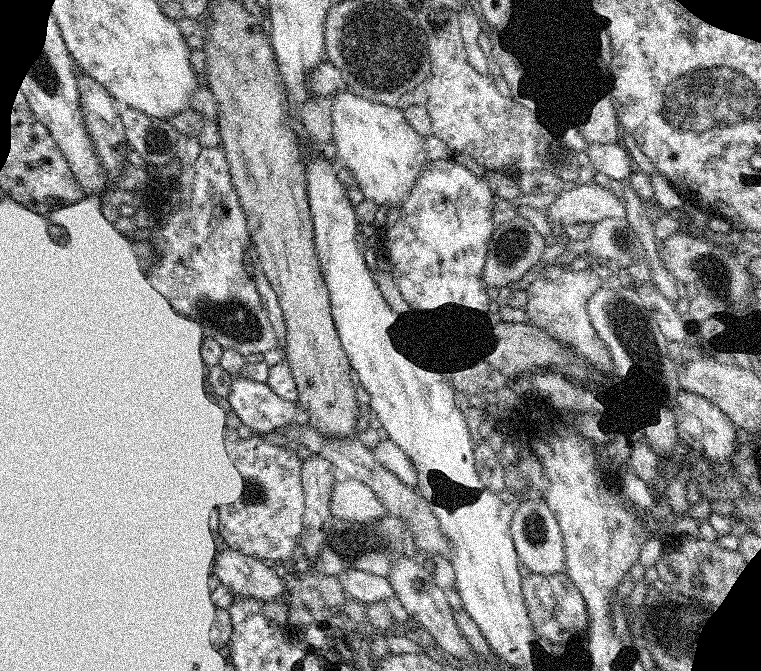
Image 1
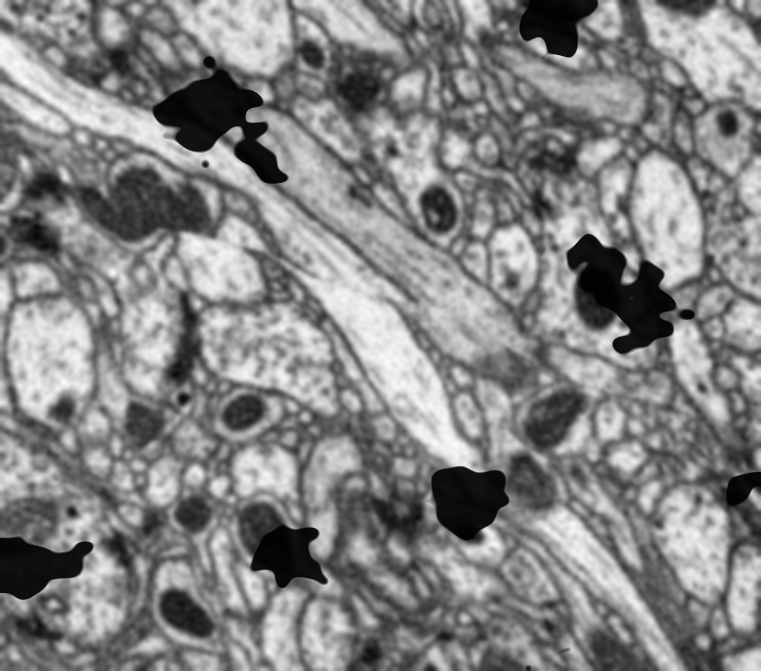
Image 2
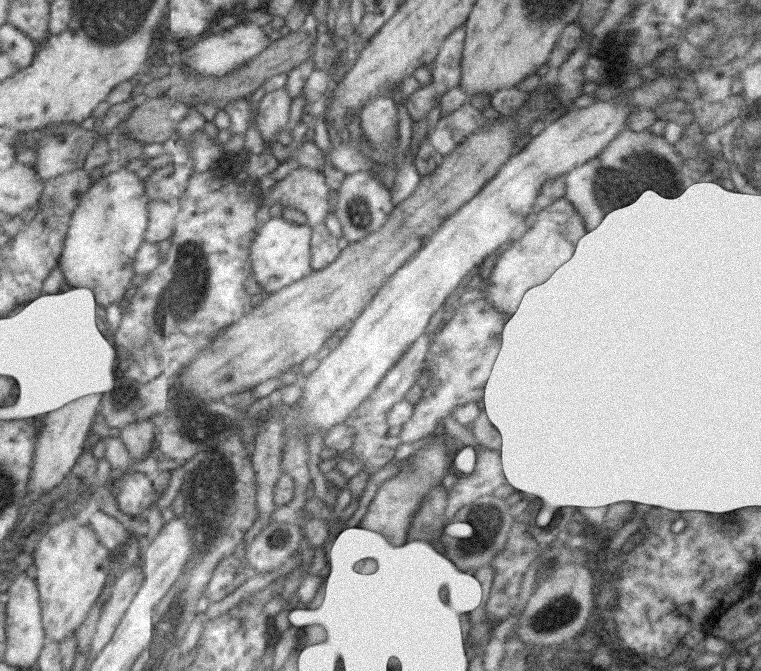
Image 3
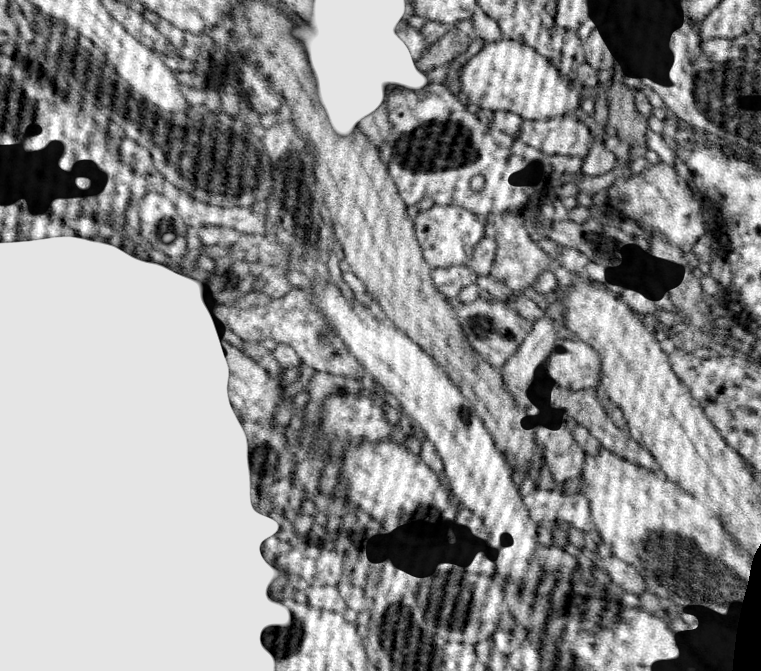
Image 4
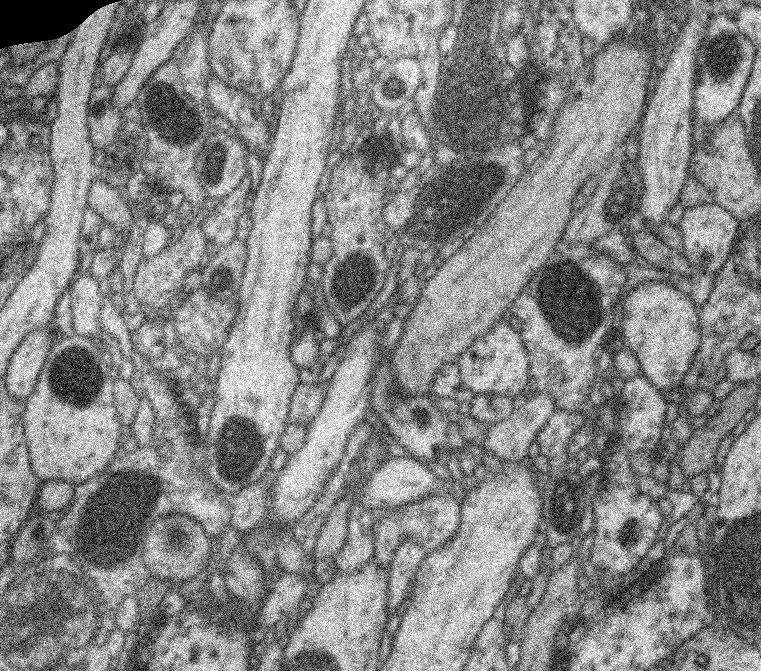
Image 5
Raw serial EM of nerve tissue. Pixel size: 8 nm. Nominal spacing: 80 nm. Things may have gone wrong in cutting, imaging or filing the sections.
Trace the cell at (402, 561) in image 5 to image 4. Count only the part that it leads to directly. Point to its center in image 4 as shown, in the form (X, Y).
(584, 406)

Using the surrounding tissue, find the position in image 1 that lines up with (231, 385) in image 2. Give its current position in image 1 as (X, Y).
(495, 219)

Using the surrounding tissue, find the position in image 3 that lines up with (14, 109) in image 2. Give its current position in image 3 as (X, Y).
(738, 81)

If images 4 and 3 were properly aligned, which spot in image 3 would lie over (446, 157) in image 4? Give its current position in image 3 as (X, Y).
(194, 274)

